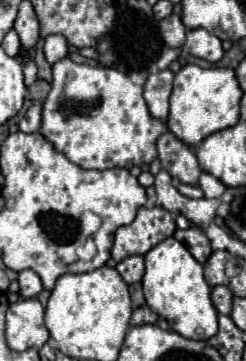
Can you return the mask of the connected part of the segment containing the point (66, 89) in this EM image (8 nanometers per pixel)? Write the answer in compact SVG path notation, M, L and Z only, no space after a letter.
M69 58L53 64L53 86L43 102L41 134L53 148L81 168L131 168L157 158L155 142L165 124L151 116L143 100L147 70L127 72L102 66L75 64Z

